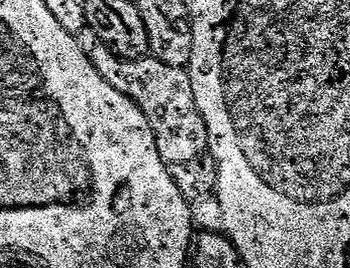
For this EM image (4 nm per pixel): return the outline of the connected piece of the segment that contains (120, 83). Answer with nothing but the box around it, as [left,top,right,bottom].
[78,31,209,167]

